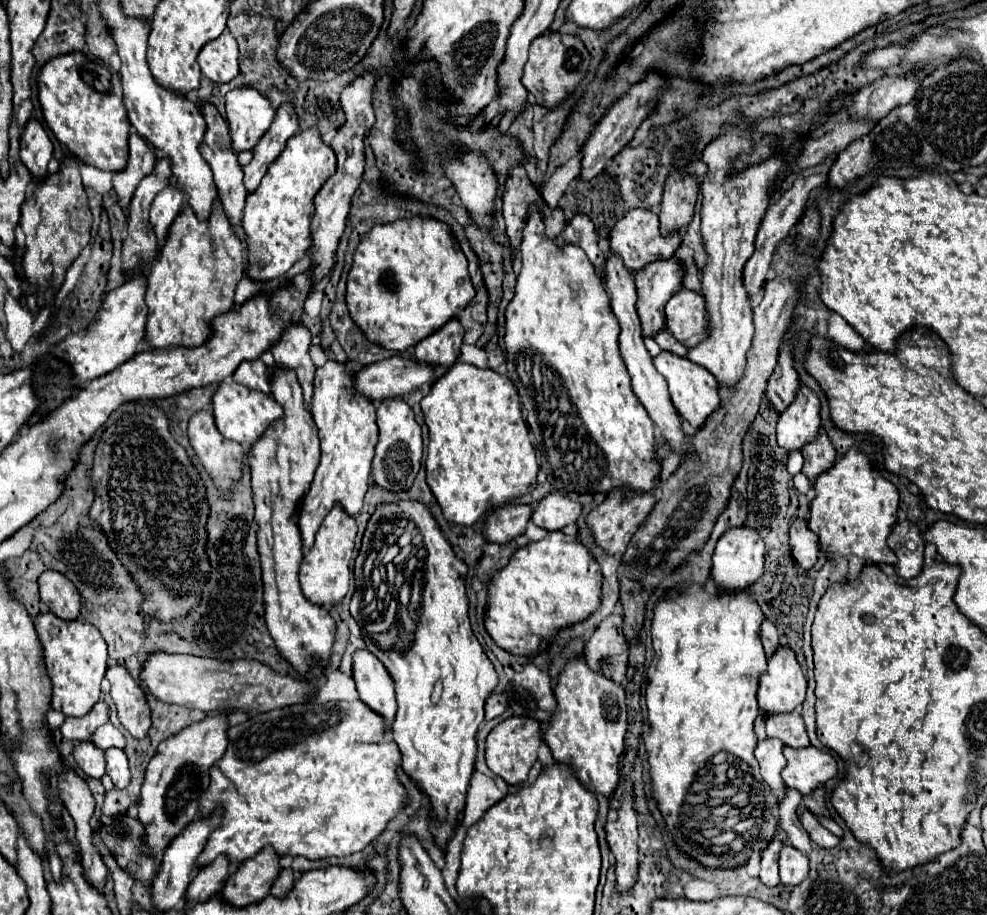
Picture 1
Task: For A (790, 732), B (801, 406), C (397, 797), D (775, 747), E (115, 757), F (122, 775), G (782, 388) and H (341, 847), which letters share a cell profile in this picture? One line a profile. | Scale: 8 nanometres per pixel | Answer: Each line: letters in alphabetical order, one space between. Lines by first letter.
A
B
C H
D
E F
G

